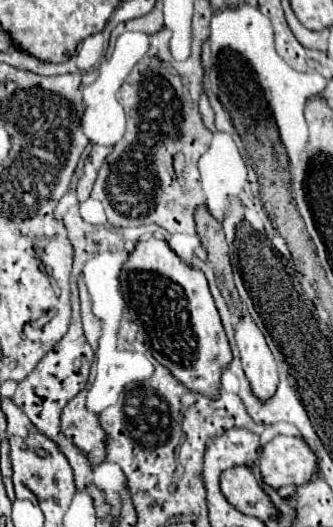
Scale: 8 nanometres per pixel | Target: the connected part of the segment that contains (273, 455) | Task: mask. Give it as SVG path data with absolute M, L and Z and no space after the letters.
M275 436L265 448L261 448L259 452L259 470L265 478L265 482L273 488L281 488L281 486L301 486L305 482L309 482L313 478L313 474L317 474L317 454L311 450L311 446L297 436Z

